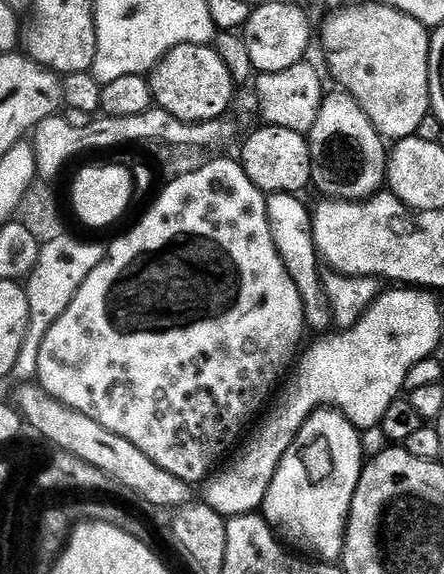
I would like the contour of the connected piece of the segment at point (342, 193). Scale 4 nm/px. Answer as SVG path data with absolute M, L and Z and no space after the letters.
M334 92L322 98L315 125L307 132L312 186L318 187L326 200L366 201L386 186L387 143L348 93Z

